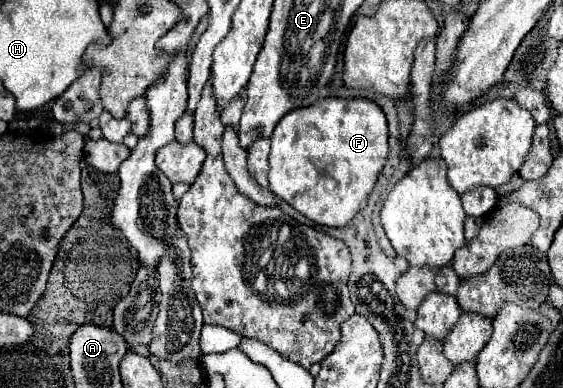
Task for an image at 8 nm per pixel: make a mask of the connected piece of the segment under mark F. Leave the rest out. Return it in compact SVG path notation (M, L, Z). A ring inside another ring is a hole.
M324 98L308 108L292 110L276 124L270 142L270 190L312 222L332 228L342 228L354 218L388 160L386 116L378 104L364 98Z

